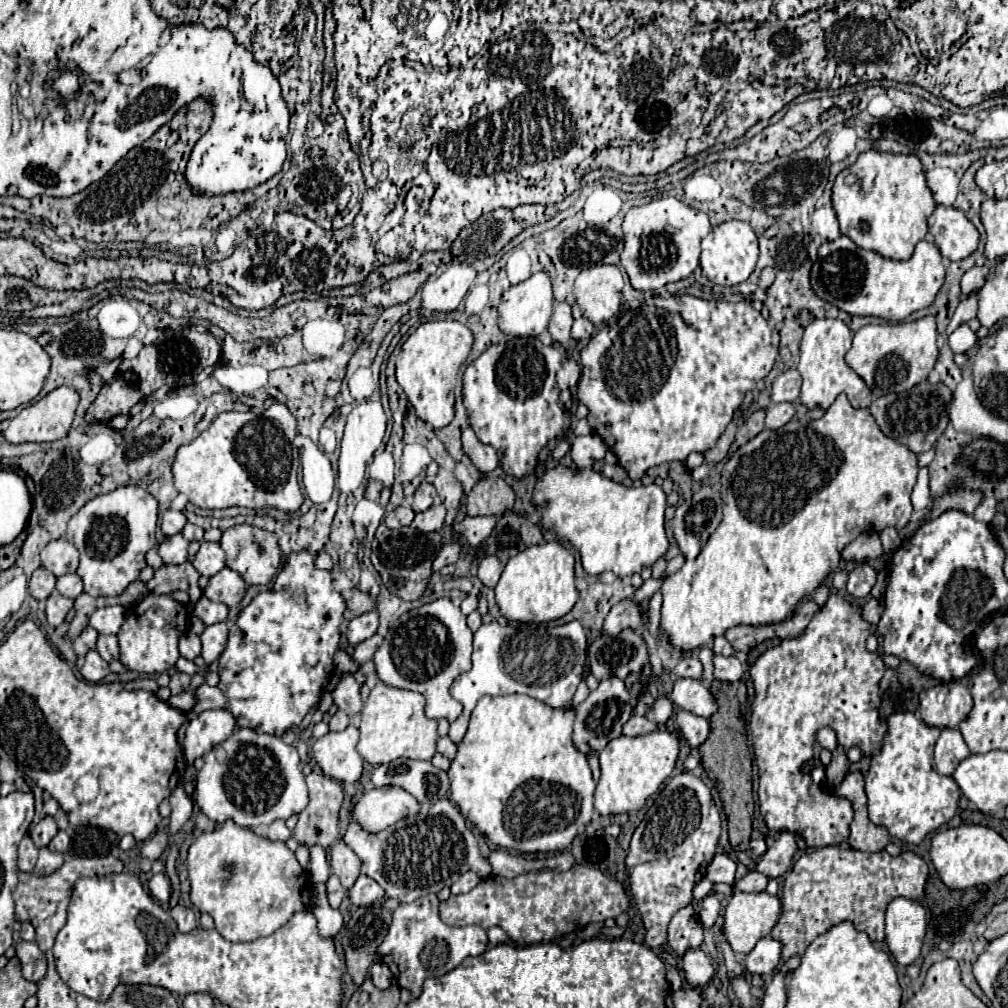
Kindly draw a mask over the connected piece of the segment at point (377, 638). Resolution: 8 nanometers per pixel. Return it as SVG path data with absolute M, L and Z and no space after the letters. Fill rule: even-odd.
M374 634L372 638L368 638L368 640L360 642L358 646L354 646L352 658L362 666L364 662L372 660L372 656L374 656L374 652L376 652L376 648L378 648L380 644L382 644L382 636L380 636L380 634Z

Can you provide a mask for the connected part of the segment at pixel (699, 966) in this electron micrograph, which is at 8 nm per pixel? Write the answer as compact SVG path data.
M702 950L688 952L688 956L682 958L682 970L692 988L704 988L714 978L714 966Z

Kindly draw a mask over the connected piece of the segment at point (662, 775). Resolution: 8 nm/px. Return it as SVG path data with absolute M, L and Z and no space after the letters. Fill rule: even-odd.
M666 730L652 732L648 736L628 738L620 736L598 754L602 776L594 792L594 808L600 816L630 814L642 810L648 796L656 794L664 780L672 774L678 758L678 736Z

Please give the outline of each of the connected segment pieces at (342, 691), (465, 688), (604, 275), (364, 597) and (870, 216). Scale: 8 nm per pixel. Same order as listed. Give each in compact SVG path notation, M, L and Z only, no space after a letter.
M344 676L340 684L332 692L334 704L344 710L348 716L354 716L356 712L362 710L362 700L360 700L360 684L356 682L354 676Z
M496 620L490 624L482 624L474 632L474 654L472 654L472 670L460 674L450 694L462 702L464 712L458 720L450 724L450 740L460 744L470 712L476 706L476 702L490 694L490 696L506 696L514 692L524 692L530 698L536 698L544 702L550 708L558 710L570 710L572 708L572 696L582 680L586 660L586 632L578 620L562 626L536 626L536 624L506 624L500 626Z
M597 263L580 272L574 296L582 314L592 324L602 324L620 310L622 286L624 280L616 266Z
M358 588L350 590L350 592L342 592L344 600L346 600L346 612L344 612L344 618L346 620L352 620L364 612L370 612L374 610L374 600L370 594L366 592L360 592Z
M878 150L862 152L850 168L838 174L832 188L832 204L840 222L840 232L844 236L848 236L860 248L874 250L890 260L908 260L914 254L916 244L924 240L928 232L928 216L936 208L932 192L926 186L920 160L912 154L904 156L904 154L890 154L890 152L878 152Z

